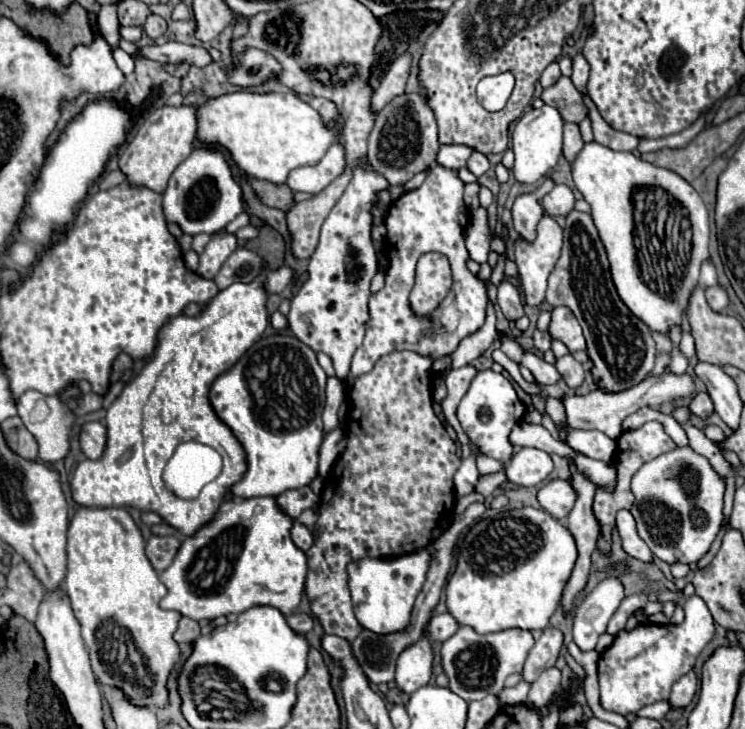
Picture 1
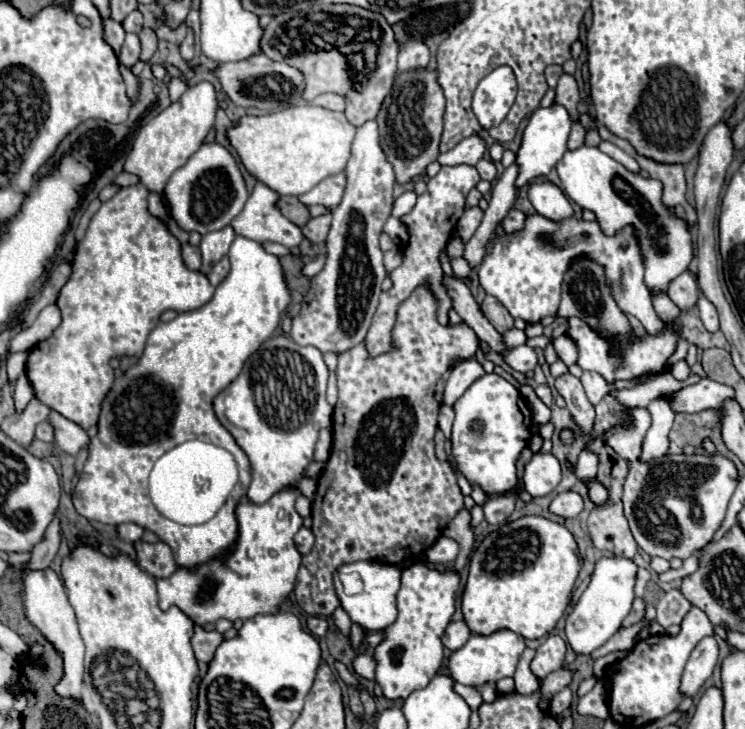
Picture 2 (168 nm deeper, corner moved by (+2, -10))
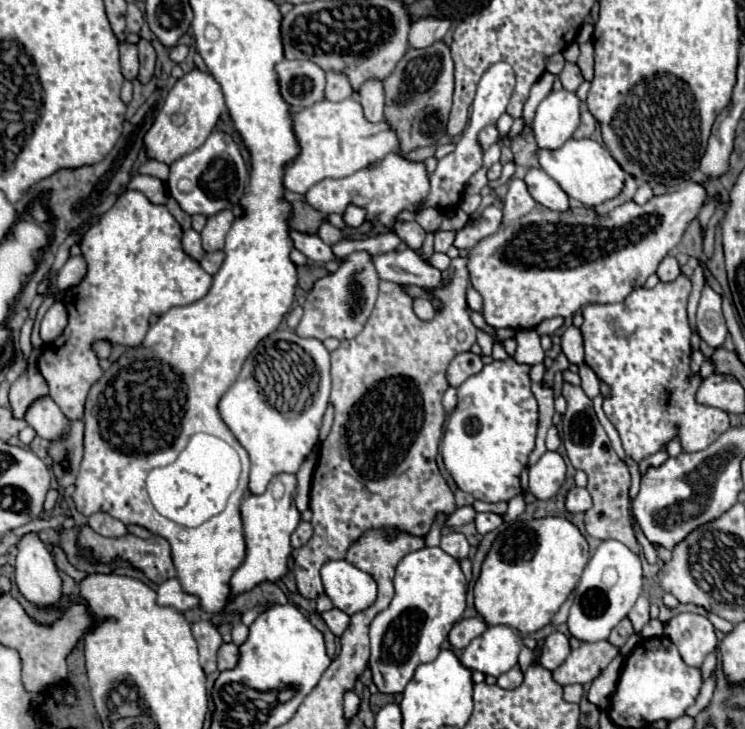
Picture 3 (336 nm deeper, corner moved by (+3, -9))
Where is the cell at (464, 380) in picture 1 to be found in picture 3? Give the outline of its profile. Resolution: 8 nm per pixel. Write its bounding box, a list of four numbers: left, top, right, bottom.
[447,351,483,387]

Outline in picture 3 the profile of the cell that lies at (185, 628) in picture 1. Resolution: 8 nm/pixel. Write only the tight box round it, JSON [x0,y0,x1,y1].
[217,641,239,671]

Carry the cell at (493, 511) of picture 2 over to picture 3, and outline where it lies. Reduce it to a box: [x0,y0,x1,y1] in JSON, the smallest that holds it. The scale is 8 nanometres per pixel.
[475,513,503,535]

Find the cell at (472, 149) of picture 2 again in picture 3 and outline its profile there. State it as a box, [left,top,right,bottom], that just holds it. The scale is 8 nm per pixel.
[479,125,499,151]

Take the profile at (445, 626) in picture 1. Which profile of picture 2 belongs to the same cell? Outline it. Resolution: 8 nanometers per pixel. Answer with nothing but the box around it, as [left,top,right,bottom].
[442,622,470,650]

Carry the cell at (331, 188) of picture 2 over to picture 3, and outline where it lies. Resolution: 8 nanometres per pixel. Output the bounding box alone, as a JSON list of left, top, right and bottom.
[305,153,429,227]

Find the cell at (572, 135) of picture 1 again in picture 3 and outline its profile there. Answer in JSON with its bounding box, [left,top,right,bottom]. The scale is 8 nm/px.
[573,107,595,139]

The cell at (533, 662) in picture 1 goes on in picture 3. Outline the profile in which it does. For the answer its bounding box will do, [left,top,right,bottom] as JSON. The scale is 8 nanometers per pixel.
[539,631,569,671]

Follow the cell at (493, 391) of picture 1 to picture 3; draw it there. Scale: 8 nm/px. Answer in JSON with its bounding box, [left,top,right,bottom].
[441,357,537,503]

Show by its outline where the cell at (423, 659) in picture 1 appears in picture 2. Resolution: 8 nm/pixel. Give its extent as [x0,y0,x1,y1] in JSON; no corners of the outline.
[374,562,460,698]

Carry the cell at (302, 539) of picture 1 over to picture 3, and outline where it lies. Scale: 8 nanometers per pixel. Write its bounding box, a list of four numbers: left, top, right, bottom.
[291,521,313,549]

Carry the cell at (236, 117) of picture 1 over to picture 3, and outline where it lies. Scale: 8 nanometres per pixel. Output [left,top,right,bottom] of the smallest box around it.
[283,99,399,193]

